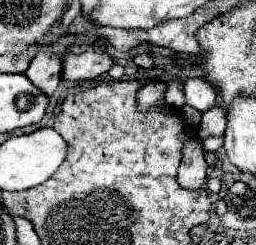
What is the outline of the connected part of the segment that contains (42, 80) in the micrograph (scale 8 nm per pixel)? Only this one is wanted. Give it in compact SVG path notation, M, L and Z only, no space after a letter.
M48 43L40 45L38 55L30 61L30 67L24 71L24 75L42 91L52 95L62 81L62 59L64 55L48 49Z

